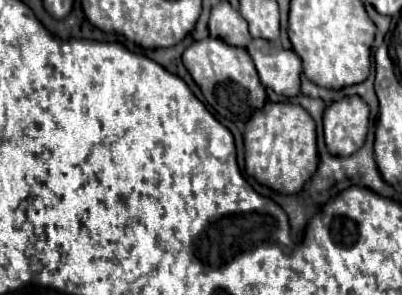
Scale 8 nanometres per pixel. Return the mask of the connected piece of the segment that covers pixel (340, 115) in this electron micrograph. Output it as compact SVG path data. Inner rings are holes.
M359 96L333 102L323 116L325 144L333 156L351 156L365 144L369 106Z

